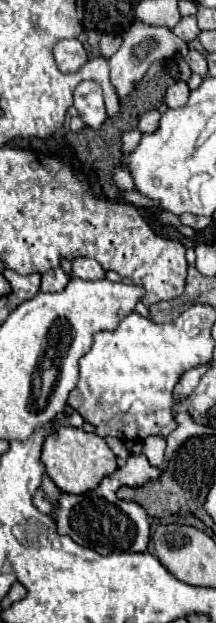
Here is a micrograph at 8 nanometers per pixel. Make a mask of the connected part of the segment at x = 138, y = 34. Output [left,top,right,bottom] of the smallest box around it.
[108,22,188,100]

